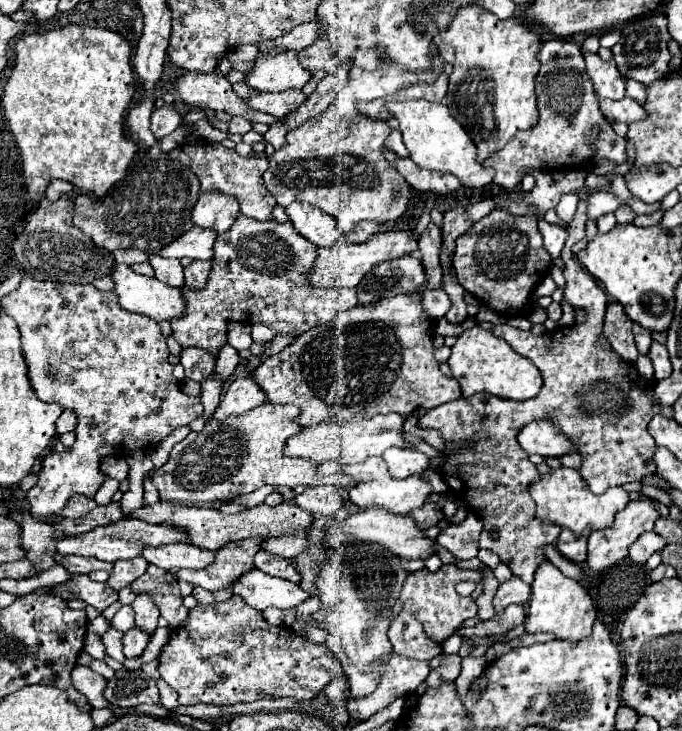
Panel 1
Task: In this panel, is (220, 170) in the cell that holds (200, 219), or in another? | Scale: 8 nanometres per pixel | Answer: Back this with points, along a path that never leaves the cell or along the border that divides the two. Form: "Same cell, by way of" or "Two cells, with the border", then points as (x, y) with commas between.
Two cells, with the border (200, 193), (210, 192), (211, 190), (218, 190), (218, 192), (230, 194), (238, 200), (238, 203), (240, 204), (240, 213)

